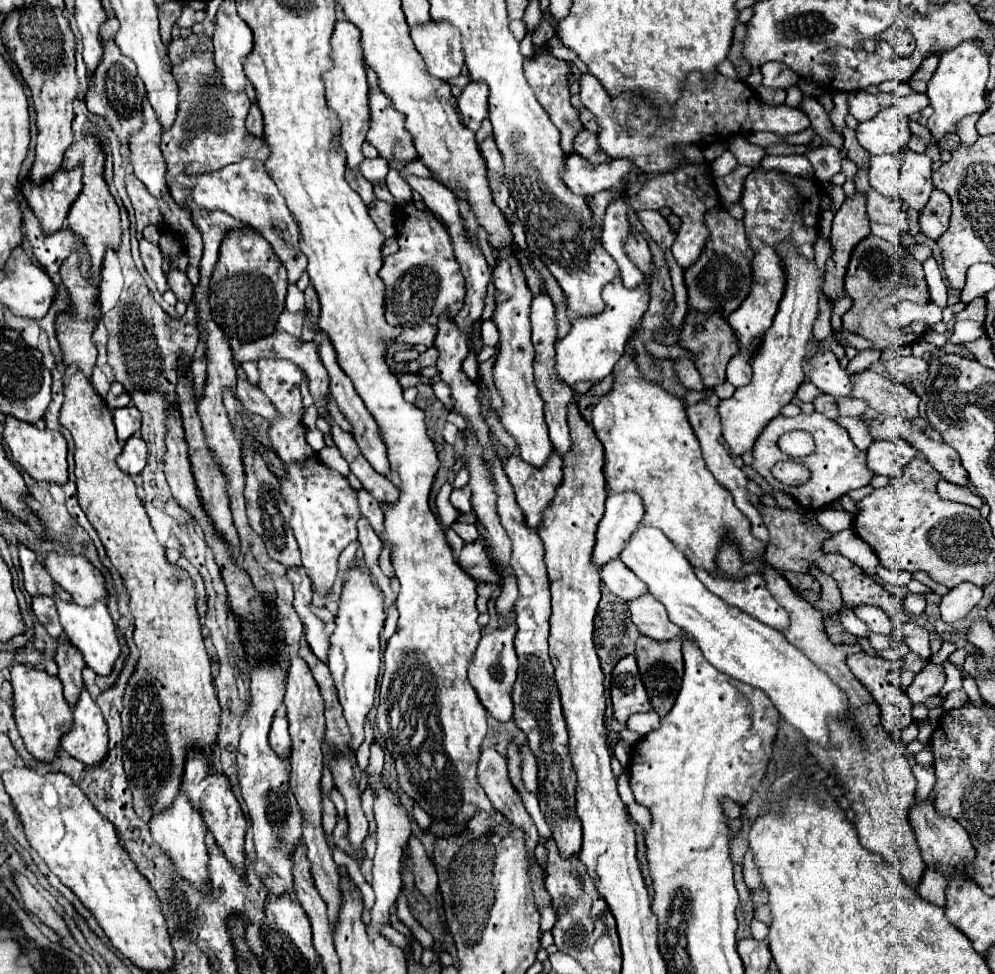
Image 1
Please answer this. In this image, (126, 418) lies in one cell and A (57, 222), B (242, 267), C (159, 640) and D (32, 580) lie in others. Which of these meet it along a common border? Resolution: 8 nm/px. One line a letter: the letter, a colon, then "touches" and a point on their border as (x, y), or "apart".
A: apart
B: apart
C: touches (115, 428)
D: apart

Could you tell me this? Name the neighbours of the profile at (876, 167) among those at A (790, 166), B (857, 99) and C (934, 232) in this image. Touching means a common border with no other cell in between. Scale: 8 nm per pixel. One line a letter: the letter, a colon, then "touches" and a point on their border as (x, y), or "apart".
A: apart
B: apart
C: apart

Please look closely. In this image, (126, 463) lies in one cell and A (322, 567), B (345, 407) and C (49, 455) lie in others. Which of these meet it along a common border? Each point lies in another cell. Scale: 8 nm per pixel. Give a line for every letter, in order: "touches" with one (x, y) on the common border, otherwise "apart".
A: apart
B: apart
C: apart

